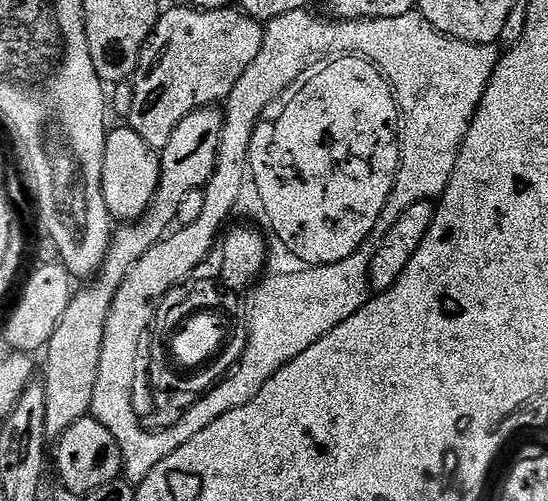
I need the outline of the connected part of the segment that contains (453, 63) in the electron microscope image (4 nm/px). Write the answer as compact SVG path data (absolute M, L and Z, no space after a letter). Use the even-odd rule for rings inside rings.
M282 18L280 20L268 21L268 24L267 24L267 47L264 48L263 50L259 50L259 58L255 58L255 62L251 62L251 66L247 66L247 70L243 70L243 78L239 78L239 82L235 82L235 86L231 90L231 94L229 95L229 99L224 101L223 111L225 113L225 125L223 126L223 134L221 135L221 145L219 146L219 154L217 155L217 169L213 171L213 176L209 180L209 183L206 184L204 189L203 189L203 191L205 193L205 197L203 198L203 214L199 214L199 218L195 218L195 222L191 222L190 224L178 227L176 229L176 231L174 231L172 233L172 235L170 235L168 238L166 238L164 240L160 240L159 243L157 243L157 244L153 244L151 246L151 250L147 250L147 254L143 254L143 258L139 258L139 262L135 262L135 266L131 266L131 270L128 272L128 274L125 275L124 278L121 279L120 284L116 285L115 291L112 295L113 301L111 302L111 306L109 307L109 317L107 318L107 326L105 327L105 337L103 338L103 350L101 351L101 365L99 366L99 378L95 382L95 394L93 395L93 407L91 409L91 412L92 412L92 415L96 416L96 418L99 422L103 422L103 426L107 426L107 430L111 430L111 434L115 434L115 438L119 442L119 446L121 447L121 453L123 454L123 458L125 459L125 467L123 469L123 476L124 476L124 479L126 479L130 482L140 482L140 481L145 480L147 478L147 474L151 470L155 470L155 466L159 466L159 462L163 462L163 458L167 458L167 454L171 454L175 450L179 450L179 446L183 446L183 442L187 442L191 438L195 438L195 434L199 434L199 430L207 430L207 426L211 426L211 422L215 422L223 414L227 414L231 410L239 410L239 406L247 406L247 402L251 402L251 398L255 398L255 394L259 394L259 390L263 390L263 386L266 384L267 381L270 380L270 378L272 378L272 376L274 376L274 374L276 374L276 372L278 372L279 370L283 370L283 366L287 366L295 358L299 358L299 354L303 354L303 350L307 350L315 342L319 342L319 338L323 338L331 330L335 330L335 326L339 326L340 324L342 324L342 322L344 322L344 320L346 320L347 318L351 318L351 314L355 314L356 312L358 312L358 310L361 307L363 307L363 305L366 302L368 302L368 300L371 299L371 289L369 287L369 267L371 266L371 258L375 254L375 250L379 250L379 242L383 242L383 238L387 234L387 230L391 230L391 226L395 226L395 222L399 222L399 218L403 215L404 212L406 212L407 209L409 209L411 206L415 206L415 202L423 202L424 200L429 200L430 198L439 198L440 196L442 196L442 194L445 193L445 188L451 182L451 174L455 170L455 162L457 161L457 155L459 154L459 150L461 149L461 147L463 146L463 142L465 141L465 135L467 135L467 133L469 133L469 127L471 126L471 122L475 118L475 114L477 113L477 107L479 106L479 102L483 98L483 94L485 93L485 91L487 90L487 86L491 82L491 74L495 70L495 66L497 65L497 62L498 62L498 59L499 59L499 48L498 48L497 44L468 44L467 42L463 42L462 40L452 40L452 38L450 36L445 36L441 32L434 32L434 31L430 31L428 33L428 35L429 35L429 56L417 56L421 52L421 28L422 28L422 25L420 23L418 23L419 25L417 25L417 24L405 24L405 23L409 23L409 22L370 22L368 20L355 21L355 20L351 20L351 19L348 19L348 18L341 18L341 19L338 19L336 22L333 22L333 23L337 23L337 24L320 24L320 22L317 21L317 20L297 20L297 19L301 19L301 18ZM316 52L318 52L318 54L321 55L321 56L325 56L324 58L336 58L338 56L347 56L347 55L350 55L350 54L356 54L356 55L358 55L358 56L360 56L360 57L362 57L362 58L364 58L364 59L366 59L370 62L375 62L376 66L377 66L377 69L380 70L381 73L385 76L385 79L389 81L389 86L390 86L390 88L393 89L393 91L394 91L394 93L397 97L397 107L398 107L398 109L401 113L401 118L402 118L402 121L403 121L403 127L402 127L402 129L399 133L399 139L400 139L400 142L401 142L401 165L399 165L399 167L397 167L397 182L396 182L396 184L394 184L393 189L391 190L391 194L389 195L389 197L387 198L387 202L383 206L383 214L379 214L379 222L375 222L375 226L373 227L373 232L359 246L359 250L355 250L355 254L351 254L351 258L345 258L345 264L337 264L337 268L321 268L321 272L305 272L305 276L293 276L293 280L273 280L272 278L267 278L265 280L265 288L256 288L256 287L254 287L252 289L252 291L250 291L251 294L250 295L248 294L248 296L247 296L247 307L249 309L250 314L253 315L253 336L249 340L245 341L245 352L243 353L243 355L241 355L240 361L236 365L236 367L234 367L232 369L232 371L230 371L228 373L228 375L226 375L224 378L218 380L217 383L214 384L212 388L208 389L209 392L207 394L207 398L204 399L204 401L202 403L200 403L199 407L197 407L194 412L191 412L189 414L189 416L186 416L185 420L182 420L180 426L175 426L175 430L173 430L172 428L165 428L165 433L163 433L163 432L161 432L161 428L141 428L141 424L137 424L137 412L133 412L133 408L137 408L137 404L141 404L141 400L145 400L145 380L137 380L135 378L135 376L145 376L145 367L143 367L143 365L141 365L139 363L139 361L142 359L142 356L143 356L143 351L141 352L141 348L143 348L143 342L141 341L141 332L145 328L145 323L147 321L149 321L148 304L153 304L153 300L157 300L157 296L161 296L161 292L165 292L165 288L169 288L169 284L173 284L173 280L181 280L181 276L185 276L185 272L191 272L191 270L195 270L200 264L203 264L206 261L208 261L208 259L210 257L210 253L214 251L215 245L218 243L217 239L215 237L213 237L213 232L218 232L219 231L219 229L217 229L217 224L225 224L225 212L229 212L229 204L233 204L233 200L237 196L237 188L241 188L241 176L242 176L243 173L245 173L247 171L247 165L248 165L248 162L249 162L249 147L251 146L251 138L253 137L253 132L256 130L257 125L261 123L261 121L262 121L263 117L266 115L266 113L268 113L268 112L265 112L265 111L267 111L268 108L271 107L272 104L275 103L276 100L279 99L280 96L283 95L285 91L287 91L286 93L288 93L290 91L290 89L292 89L294 87L294 85L296 85L298 83L298 81L300 81L302 79L302 77L300 78L300 76L303 75L304 72L307 71L308 68L311 67L312 64L316 62L316 60L317 60Z

